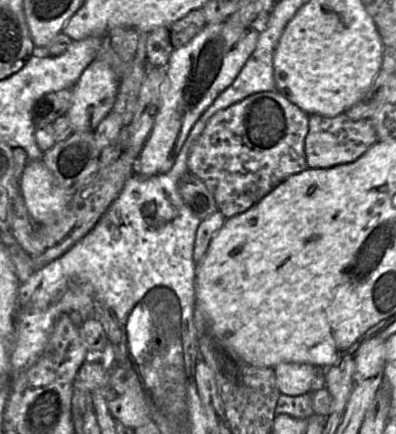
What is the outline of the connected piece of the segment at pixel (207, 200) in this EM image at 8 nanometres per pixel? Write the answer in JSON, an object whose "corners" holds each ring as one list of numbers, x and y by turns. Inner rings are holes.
{"corners":[[190,171,180,177,178,190,185,204,201,220,218,211,213,194,205,183]]}

